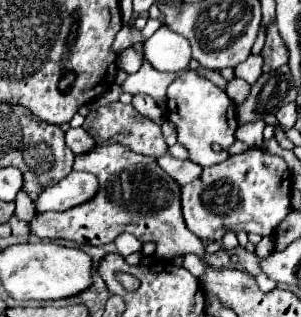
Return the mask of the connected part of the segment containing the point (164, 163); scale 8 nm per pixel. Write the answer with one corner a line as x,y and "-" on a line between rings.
169,153
163,155
163,157
159,157
157,163
159,163
159,167
161,167
169,177
173,177
179,185
193,183
197,177
201,177
201,171
203,171
201,165
197,165
197,163
189,161
189,159
169,157

